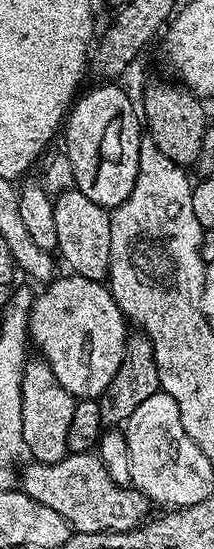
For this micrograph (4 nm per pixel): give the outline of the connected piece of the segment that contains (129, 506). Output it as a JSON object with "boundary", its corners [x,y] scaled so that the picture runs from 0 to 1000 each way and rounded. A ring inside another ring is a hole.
{"boundary":[[[449,823],[322,825],[234,847],[154,843],[140,849],[107,862],[107,896],[238,923],[238,931],[276,931],[276,938],[313,945],[327,965],[369,971],[584,971],[636,964],[701,940],[696,907],[617,887],[579,891],[565,885],[579,882],[551,880],[505,862],[505,852]]]}

